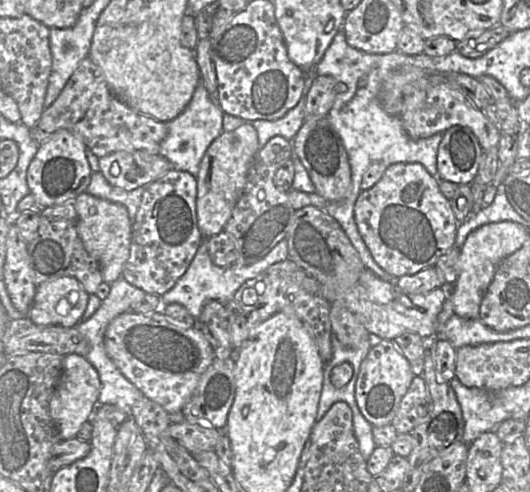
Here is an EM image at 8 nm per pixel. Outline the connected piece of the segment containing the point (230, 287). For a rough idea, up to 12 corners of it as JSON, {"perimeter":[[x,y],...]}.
{"perimeter":[[204,238],[187,271],[160,296],[198,319],[206,302],[226,305],[244,282],[288,259],[287,241],[262,261],[223,268]]}

